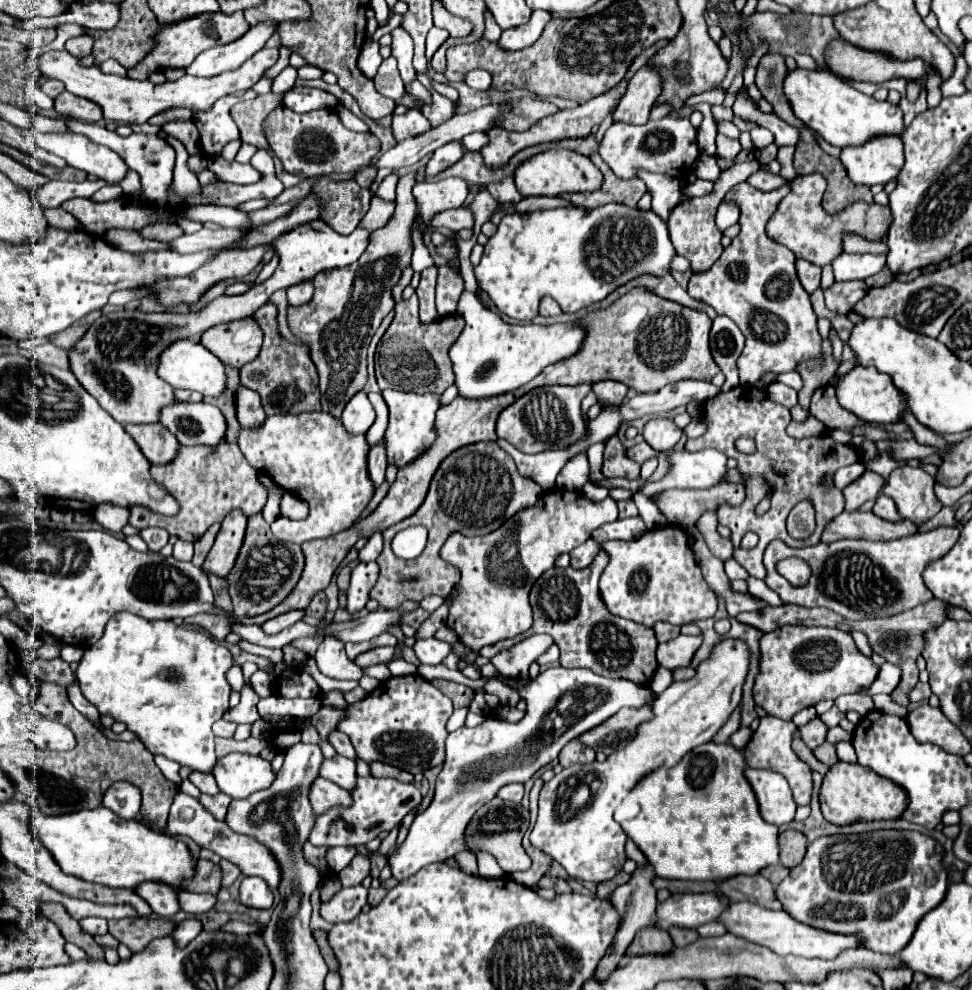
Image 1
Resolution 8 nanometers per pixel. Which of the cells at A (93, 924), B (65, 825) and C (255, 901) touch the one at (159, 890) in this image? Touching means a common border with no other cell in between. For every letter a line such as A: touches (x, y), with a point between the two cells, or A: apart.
A: apart
B: touches (157, 882)
C: apart

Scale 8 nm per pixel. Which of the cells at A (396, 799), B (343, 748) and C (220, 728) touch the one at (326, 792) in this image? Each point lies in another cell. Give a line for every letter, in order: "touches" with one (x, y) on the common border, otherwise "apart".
A: touches (338, 805)
B: apart
C: apart

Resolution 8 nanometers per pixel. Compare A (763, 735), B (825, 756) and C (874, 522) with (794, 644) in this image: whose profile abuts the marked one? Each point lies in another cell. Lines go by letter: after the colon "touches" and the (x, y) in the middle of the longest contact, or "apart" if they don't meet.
A: touches (778, 717)
B: apart
C: apart

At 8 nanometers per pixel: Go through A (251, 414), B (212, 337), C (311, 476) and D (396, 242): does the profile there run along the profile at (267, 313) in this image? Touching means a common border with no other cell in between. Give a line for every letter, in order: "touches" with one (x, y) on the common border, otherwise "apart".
A: touches (259, 397)
B: touches (261, 344)
C: touches (293, 413)
D: touches (316, 371)

